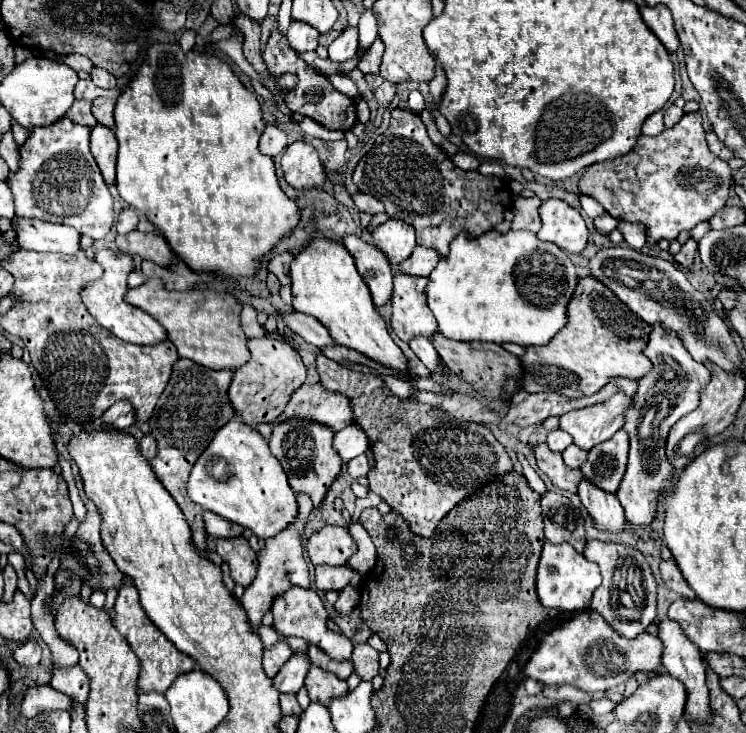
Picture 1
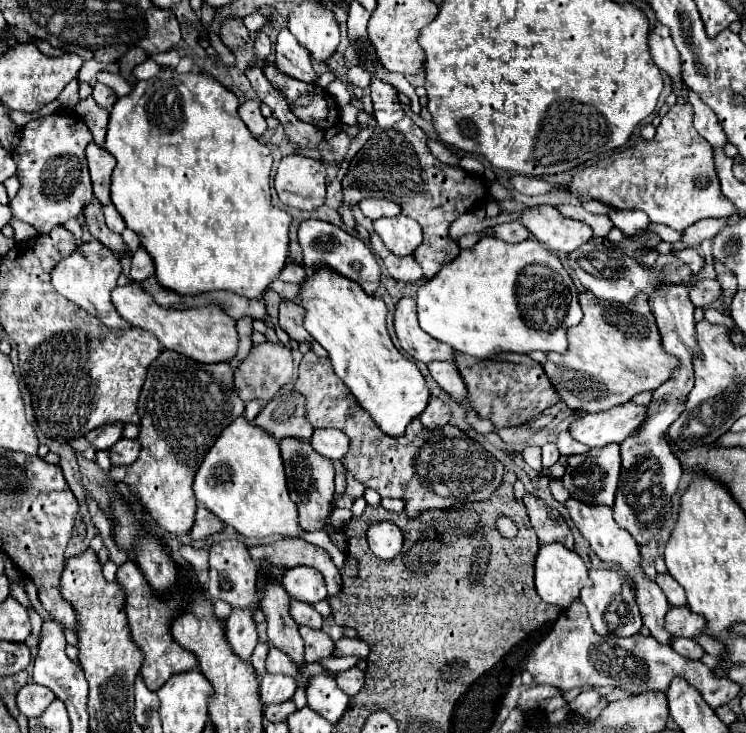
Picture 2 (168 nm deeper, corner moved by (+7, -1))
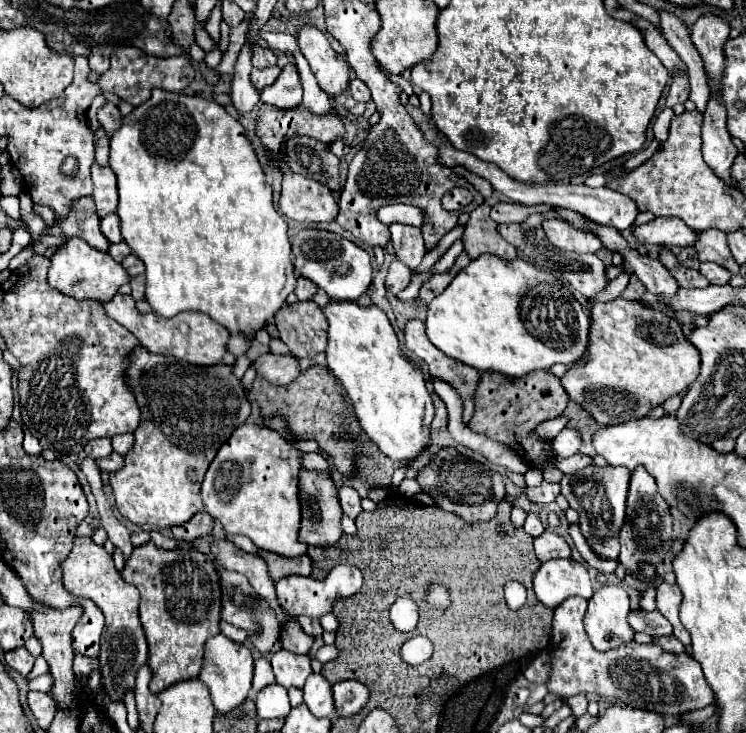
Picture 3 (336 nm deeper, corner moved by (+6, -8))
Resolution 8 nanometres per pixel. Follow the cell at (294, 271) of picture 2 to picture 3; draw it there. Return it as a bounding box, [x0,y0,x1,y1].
[296,276,318,300]

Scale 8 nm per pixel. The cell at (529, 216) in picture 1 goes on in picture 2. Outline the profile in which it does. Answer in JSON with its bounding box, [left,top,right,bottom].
[495,221,529,243]

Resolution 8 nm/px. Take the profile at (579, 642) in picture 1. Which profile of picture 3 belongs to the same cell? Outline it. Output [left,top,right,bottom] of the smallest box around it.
[546,596,714,716]

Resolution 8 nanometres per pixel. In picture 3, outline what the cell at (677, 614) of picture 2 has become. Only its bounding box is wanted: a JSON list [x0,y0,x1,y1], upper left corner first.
[628,610,672,638]

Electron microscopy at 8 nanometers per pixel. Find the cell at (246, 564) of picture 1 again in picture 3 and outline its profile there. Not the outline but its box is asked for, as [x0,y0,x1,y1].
[222,570,280,654]

